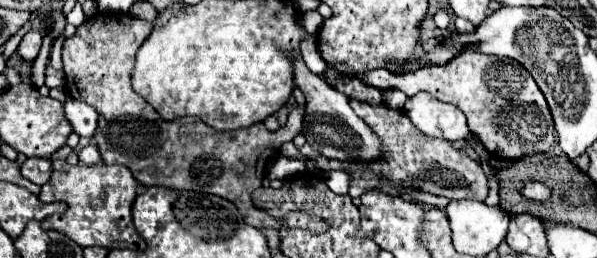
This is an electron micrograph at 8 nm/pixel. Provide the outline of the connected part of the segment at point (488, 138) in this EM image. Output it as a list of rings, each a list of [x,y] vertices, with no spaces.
[[[466,51],[444,67],[424,67],[408,75],[390,75],[386,69],[374,69],[364,75],[364,81],[376,89],[396,87],[408,97],[418,91],[428,91],[436,99],[460,107],[468,119],[470,131],[498,159],[520,159],[530,153],[542,153],[556,141],[556,129],[548,103],[534,83],[532,75],[514,59]]]

